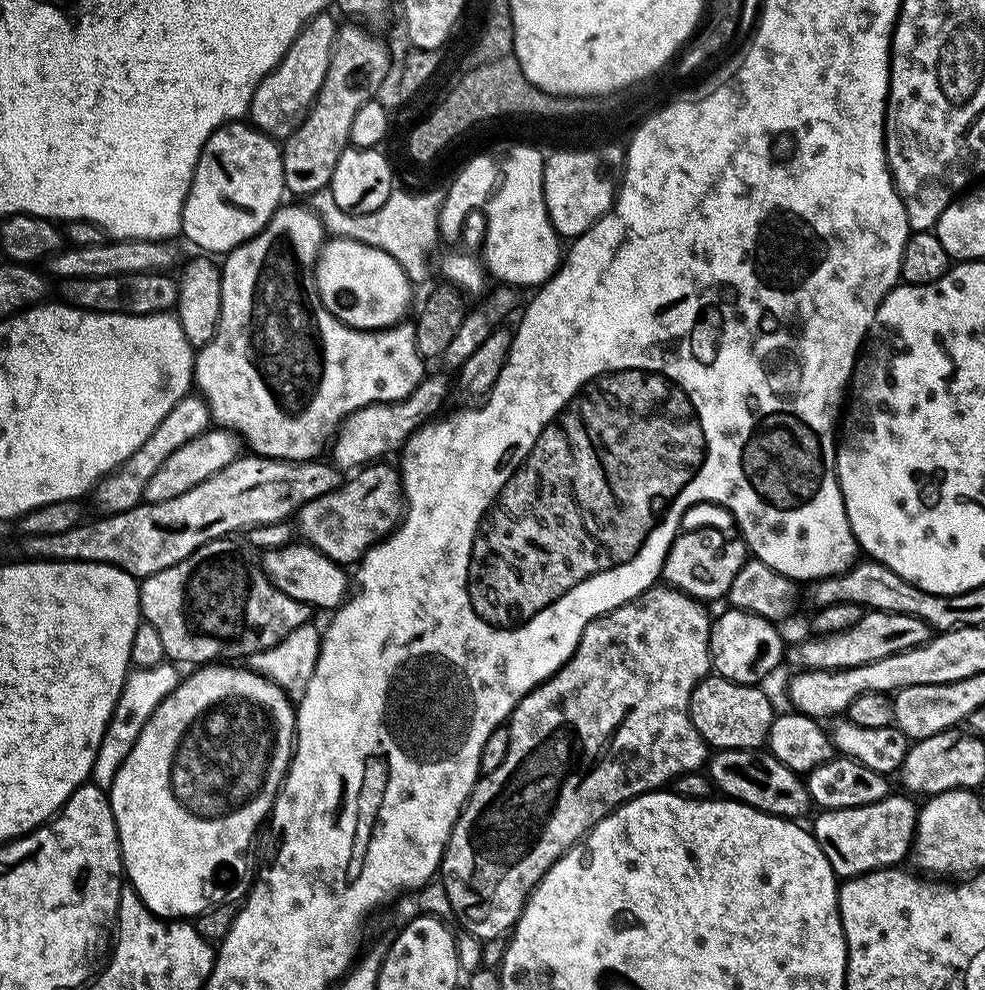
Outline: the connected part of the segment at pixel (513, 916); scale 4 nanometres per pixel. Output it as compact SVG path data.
M653 586L647 588L638 598L634 598L630 602L626 602L622 606L618 606L612 612L602 614L598 618L594 618L582 630L582 638L578 642L578 646L574 650L574 654L570 659L561 666L554 675L548 680L543 680L534 690L530 690L526 695L516 703L516 709L512 712L510 719L507 721L506 727L510 730L510 750L506 750L506 758L502 758L502 766L498 766L498 770L481 775L477 780L476 785L472 787L472 792L468 795L468 802L464 806L464 811L461 812L458 822L452 828L452 833L448 839L448 845L444 851L444 857L440 863L440 871L438 873L439 883L443 884L447 896L450 897L450 906L452 907L452 916L454 920L464 927L463 931L467 935L475 936L477 940L483 942L488 939L498 938L505 934L511 933L512 929L516 927L516 920L522 914L524 903L527 902L528 896L538 886L540 879L546 874L554 862L562 854L566 854L571 850L578 841L583 840L588 835L588 831L593 828L602 818L606 818L612 811L620 804L625 804L627 800L632 800L635 796L641 796L647 792L655 792L663 789L665 786L671 785L676 777L686 774L687 772L701 771L707 765L710 759L710 749L708 744L702 738L702 734L698 734L698 730L694 726L694 722L690 718L690 698L694 694L694 690L700 685L701 680L705 680L712 672L712 655L710 654L710 634L712 633L713 617L708 616L708 612L701 601L694 599L693 596L688 596L685 592L678 591L677 588L670 588L667 586Z

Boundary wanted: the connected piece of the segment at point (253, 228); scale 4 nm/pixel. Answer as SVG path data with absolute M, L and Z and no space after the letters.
M229 122L214 130L206 146L202 146L202 154L192 175L188 196L184 199L180 223L182 236L190 243L197 244L201 253L228 254L239 244L244 244L250 237L260 233L268 225L277 208L281 207L285 199L283 196L286 196L283 157L281 145L251 123Z

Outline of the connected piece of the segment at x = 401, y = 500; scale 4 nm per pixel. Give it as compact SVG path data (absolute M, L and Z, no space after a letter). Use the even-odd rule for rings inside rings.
M373 462L357 471L353 480L345 479L339 488L330 494L322 494L310 502L303 504L299 512L295 513L294 524L305 541L317 548L326 558L335 564L352 566L359 562L370 549L385 536L389 536L404 518L406 497L404 483L400 481L400 469L388 465L388 462Z

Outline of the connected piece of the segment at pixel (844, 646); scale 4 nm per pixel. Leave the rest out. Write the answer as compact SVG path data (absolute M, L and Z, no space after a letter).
M865 611L864 617L850 630L842 630L831 634L816 634L813 640L804 640L796 649L791 649L790 660L801 669L826 670L827 668L849 668L862 666L866 662L874 662L878 658L886 658L886 654L894 654L902 650L910 650L914 646L924 644L930 639L930 629L922 618L914 618L906 614L890 614L889 612Z

